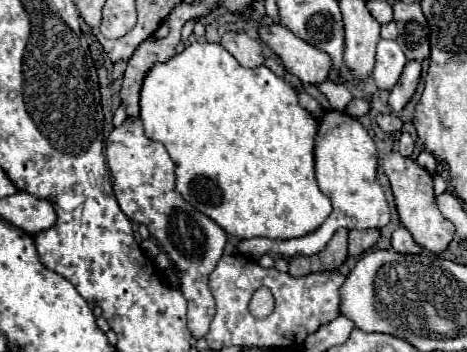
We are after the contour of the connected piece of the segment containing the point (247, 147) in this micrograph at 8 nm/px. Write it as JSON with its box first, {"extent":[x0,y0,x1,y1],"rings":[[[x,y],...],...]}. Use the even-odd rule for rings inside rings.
{"extent":[139,42,333,240],"rings":[[[195,42],[195,44],[187,46],[181,54],[175,54],[169,62],[155,64],[147,72],[147,76],[143,80],[139,104],[141,104],[141,120],[145,126],[145,134],[151,140],[161,142],[175,162],[175,176],[177,176],[179,194],[191,206],[195,206],[199,212],[203,212],[205,216],[215,220],[227,234],[231,234],[239,240],[247,240],[247,238],[277,238],[277,240],[301,238],[301,236],[317,230],[317,226],[321,226],[321,222],[325,222],[325,218],[329,218],[329,214],[333,210],[331,202],[319,190],[317,180],[315,180],[315,140],[319,136],[317,120],[305,108],[301,108],[295,88],[289,82],[285,82],[283,78],[277,78],[269,68],[265,68],[265,66],[257,66],[253,70],[243,68],[237,64],[237,60],[221,44]]]}

